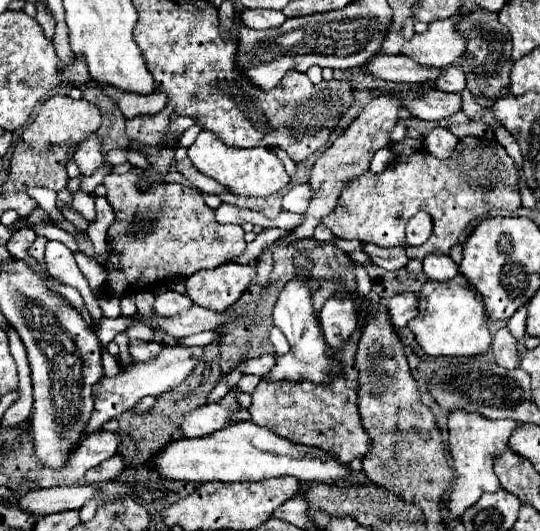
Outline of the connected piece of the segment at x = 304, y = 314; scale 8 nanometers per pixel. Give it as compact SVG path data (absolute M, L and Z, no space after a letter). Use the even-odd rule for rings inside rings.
M297 247L293 253L293 267L295 267L295 275L291 281L285 283L275 309L273 309L273 321L275 325L283 331L283 335L287 337L287 341L291 343L291 351L287 355L277 355L277 365L265 375L267 379L287 379L287 381L311 381L311 383L333 383L333 379L341 379L345 377L343 367L335 369L335 357L329 355L329 347L321 335L319 329L319 321L317 321L317 311L313 309L313 301L311 301L311 289L309 289L309 281L311 281L311 271L313 271L313 261L309 259L307 251Z

